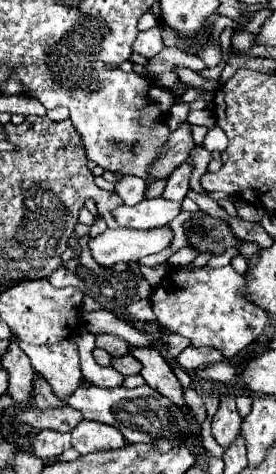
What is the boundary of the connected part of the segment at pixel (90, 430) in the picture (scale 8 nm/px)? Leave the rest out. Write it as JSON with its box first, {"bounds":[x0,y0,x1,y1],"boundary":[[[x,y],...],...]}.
{"bounds":[73,420,125,456],"boundary":[[[81,420],[73,430],[73,448],[77,452],[81,452],[83,456],[95,450],[107,450],[107,448],[121,448],[125,446],[125,438],[121,436],[119,430],[115,430],[109,424],[101,424],[101,422],[87,422]]]}

